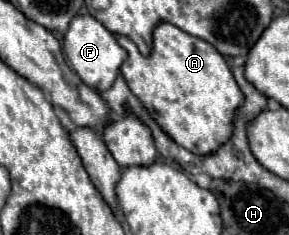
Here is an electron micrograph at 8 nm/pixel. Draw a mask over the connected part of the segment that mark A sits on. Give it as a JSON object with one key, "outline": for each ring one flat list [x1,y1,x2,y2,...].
{"outline":[[161,22,155,32,153,32,153,50,151,56,141,56,137,46,125,38,119,36,119,44,127,50,129,58,127,62,123,62,121,72,131,88,131,92,147,106,147,110,151,112,151,116,155,118,155,122,183,148,191,150,193,154,199,156,207,156,207,154,215,154,227,140,231,140,233,136,233,120,235,120,235,112,237,108,245,102,245,96,241,92,241,88,237,86,225,58,205,40,195,38,183,30,179,30,173,24]]}

